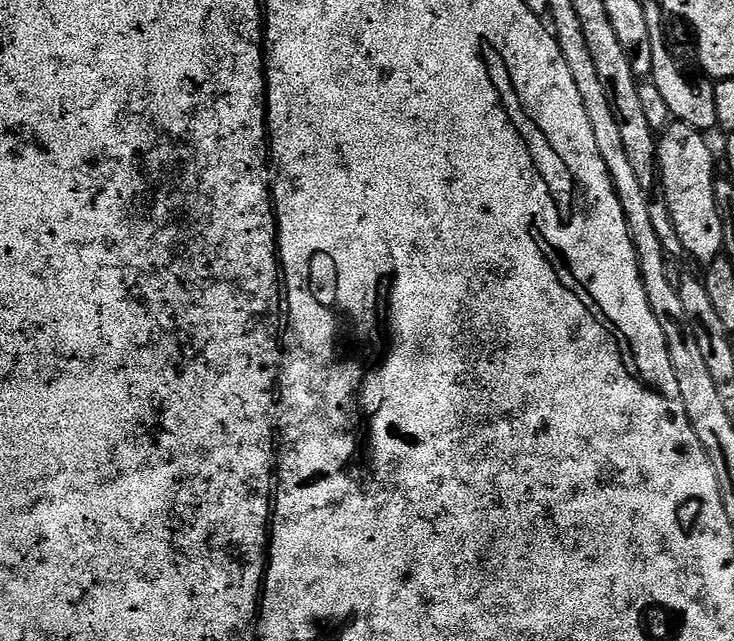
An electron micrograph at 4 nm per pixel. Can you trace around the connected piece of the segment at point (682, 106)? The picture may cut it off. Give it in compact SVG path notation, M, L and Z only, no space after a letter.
M645 3L646 26L650 26L650 46L654 50L654 66L650 79L654 86L658 86L662 98L666 101L666 110L670 110L672 120L690 126L694 130L708 134L717 127L717 103L715 102L715 83L708 78L695 80L692 76L687 76L680 69L678 61L672 57L672 52L668 49L668 40L664 37L664 20L666 13L659 3Z

